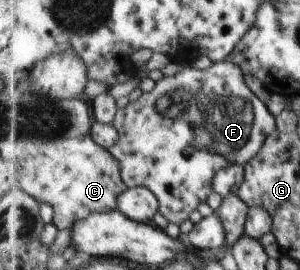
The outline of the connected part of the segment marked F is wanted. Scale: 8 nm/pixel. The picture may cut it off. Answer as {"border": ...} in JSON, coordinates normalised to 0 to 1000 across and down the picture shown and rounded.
{"border":[[[767,215],[723,233],[693,233],[690,248],[670,259],[627,244],[580,281],[543,285],[517,307],[517,322],[503,337],[477,341],[457,374],[443,374],[413,400],[393,404],[377,463],[387,481],[397,481],[400,511],[367,559],[397,593],[407,659],[430,696],[477,689],[507,704],[527,726],[530,789],[563,822],[577,822],[593,837],[607,822],[620,822],[630,807],[627,800],[640,793],[643,778],[653,778],[660,756],[687,748],[693,719],[713,707],[713,652],[770,607],[817,611],[833,600],[873,556],[897,504],[923,478],[920,433],[907,430],[893,393],[827,326],[813,278],[807,252],[793,237],[780,237]]]}

